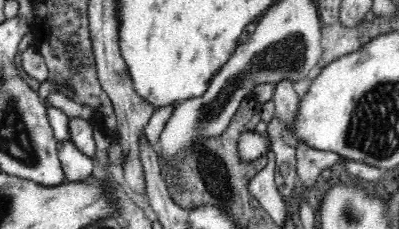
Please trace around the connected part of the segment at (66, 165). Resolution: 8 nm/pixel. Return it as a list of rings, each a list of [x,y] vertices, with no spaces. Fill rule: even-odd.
[[[72,141],[58,145],[60,165],[66,182],[84,182],[94,175],[93,158],[84,155]]]

